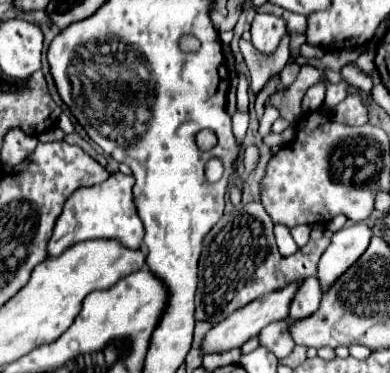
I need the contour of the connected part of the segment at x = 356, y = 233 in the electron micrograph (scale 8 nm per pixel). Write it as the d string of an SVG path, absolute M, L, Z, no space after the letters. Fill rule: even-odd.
M364 223L346 225L342 231L332 235L332 243L322 253L318 263L318 279L322 293L332 287L332 283L356 263L356 259L366 251L372 231Z

